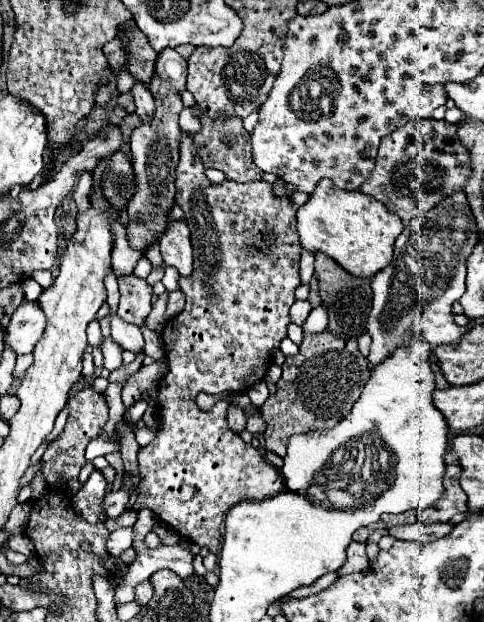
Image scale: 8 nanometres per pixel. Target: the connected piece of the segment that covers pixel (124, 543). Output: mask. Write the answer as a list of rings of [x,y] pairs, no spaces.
[[[132,527],[126,529],[116,529],[110,533],[108,541],[106,541],[106,549],[110,555],[122,555],[132,543]]]

